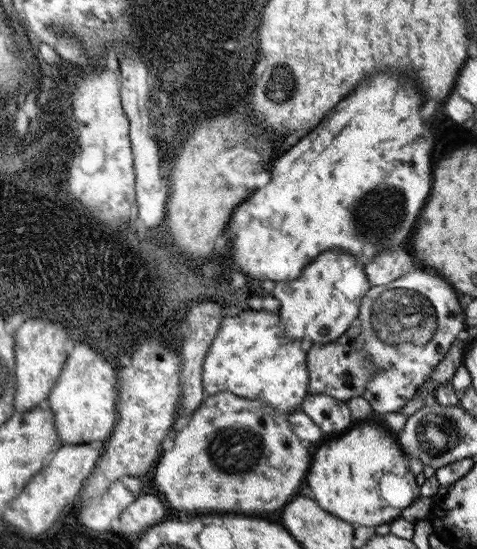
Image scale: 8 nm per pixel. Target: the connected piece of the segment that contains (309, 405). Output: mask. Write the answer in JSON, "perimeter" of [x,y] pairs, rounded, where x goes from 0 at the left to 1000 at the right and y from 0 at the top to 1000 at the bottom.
{"perimeter":[[[642,716],[631,729],[631,747],[683,791],[706,794],[742,770],[723,730],[681,718]]]}

